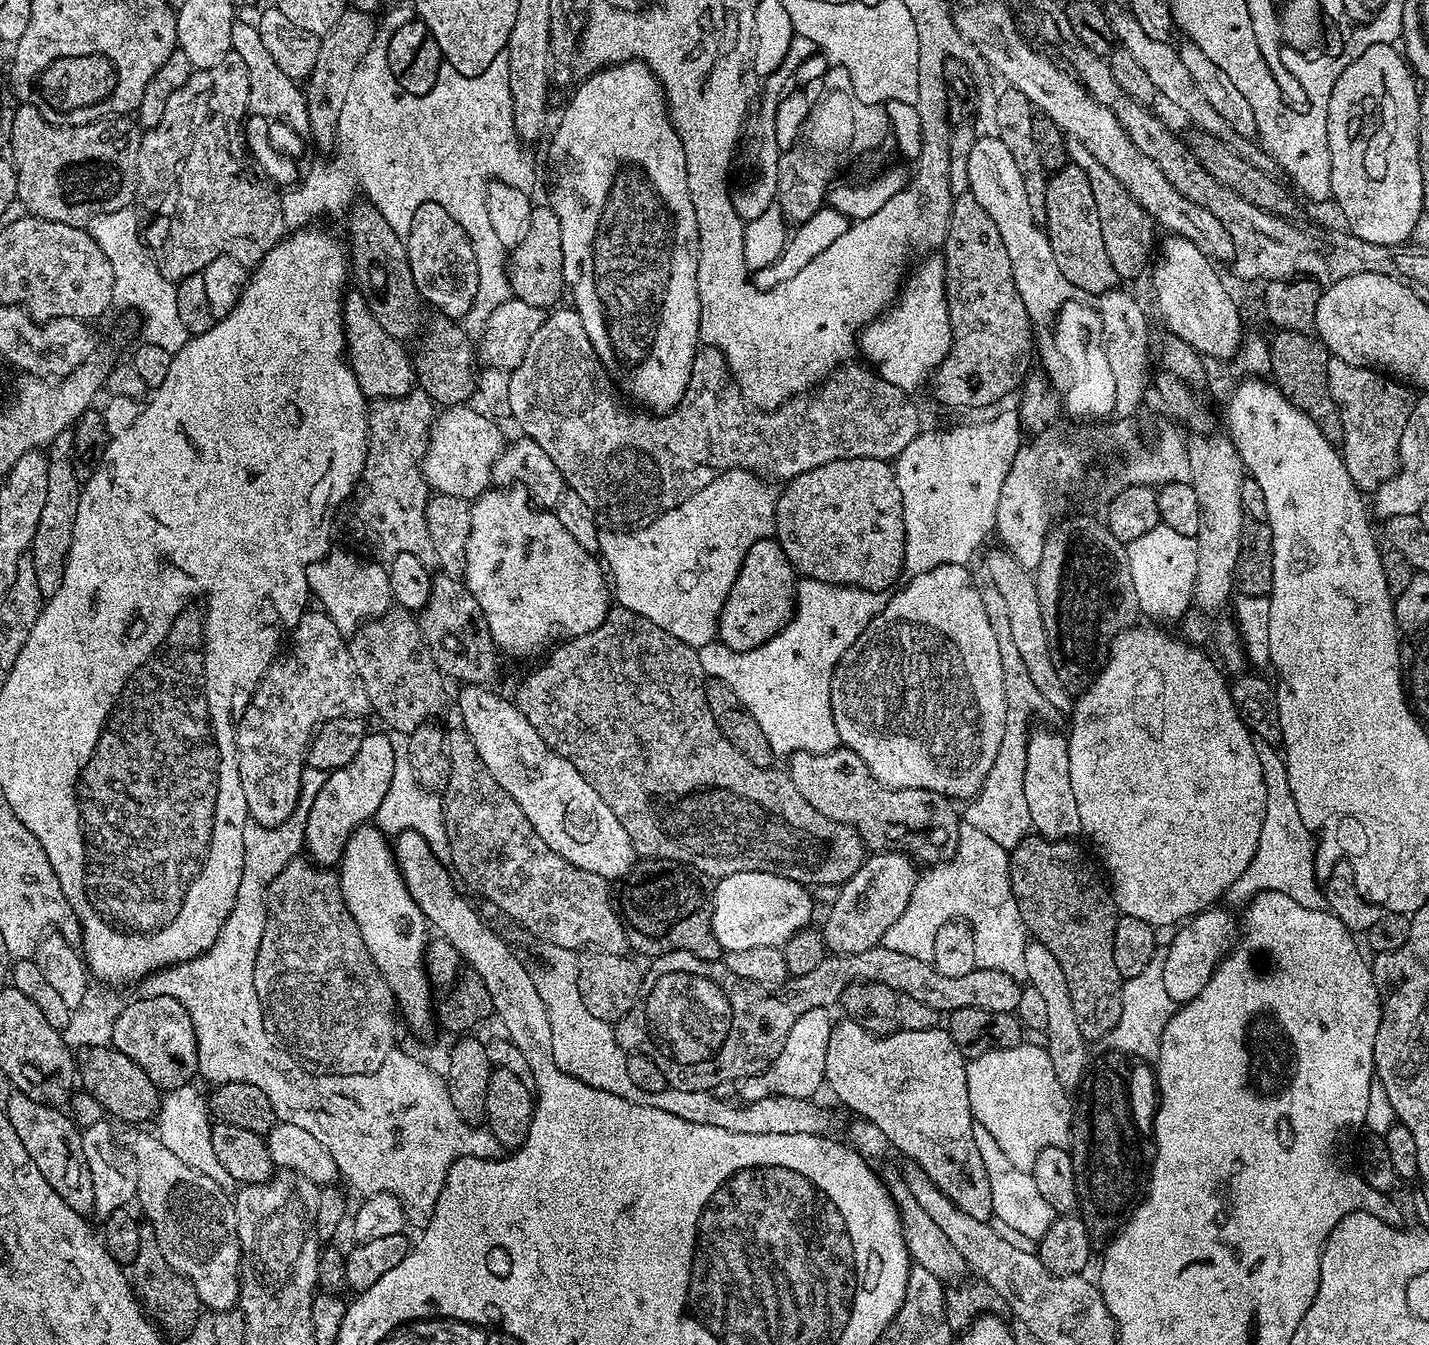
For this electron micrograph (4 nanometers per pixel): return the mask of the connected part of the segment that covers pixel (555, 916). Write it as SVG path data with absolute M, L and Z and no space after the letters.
M455 727L445 733L450 754L450 782L442 790L442 799L446 834L450 842L450 864L455 875L460 880L464 879L463 887L473 888L478 895L485 896L498 911L517 920L526 931L533 932L552 948L595 949L606 954L628 956L630 949L626 930L614 903L613 889L612 892L608 889L611 888L609 881L566 862L562 854L554 854L554 850L538 838L534 826L530 826L530 818L522 814L522 806L518 806L518 802L514 802L514 798L510 798L498 782L494 782L494 774L486 770L464 728Z

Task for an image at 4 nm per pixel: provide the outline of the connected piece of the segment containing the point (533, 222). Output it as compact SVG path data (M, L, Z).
M550 206L533 207L530 222L526 226L526 238L516 248L511 249L508 257L508 281L515 299L530 306L552 310L565 299L564 263L562 262L562 226L558 214Z

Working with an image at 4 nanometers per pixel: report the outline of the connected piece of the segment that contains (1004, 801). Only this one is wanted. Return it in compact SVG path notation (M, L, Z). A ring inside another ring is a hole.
M988 586L981 591L980 597L982 598L982 606L986 606L986 618L994 630L994 638L998 641L998 655L1002 657L1002 690L1006 690L1006 726L1002 734L1002 743L998 746L998 754L994 757L994 766L990 766L990 774L986 776L986 782L982 782L980 793L963 805L962 820L963 823L982 830L982 834L988 835L994 842L998 842L998 846L1011 850L1017 848L1033 831L1023 789L1026 773L1026 746L1030 735L1028 723L1031 722L1032 716L1049 715L1050 709L1046 698L1042 698L1042 693L1034 687L1034 681L1030 679L1026 665L1022 662L1022 657L1018 655L1014 637L1010 631L1010 609L1006 607L1006 601L1003 600L1002 594L998 594L996 588Z

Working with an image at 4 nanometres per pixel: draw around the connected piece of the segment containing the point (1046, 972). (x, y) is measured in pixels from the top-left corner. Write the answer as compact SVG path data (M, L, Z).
M1030 942L1026 946L1026 980L1031 988L1038 990L1047 1007L1046 1030L1042 1036L1043 1039L1048 1039L1046 1049L1058 1082L1067 1090L1079 1089L1082 1077L1090 1067L1089 1045L1082 1030L1078 1030L1078 1021L1074 1019L1074 1002L1070 1002L1070 986L1066 986L1066 974L1062 974L1058 958L1054 958L1054 954L1050 954L1044 944Z

